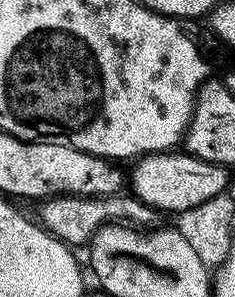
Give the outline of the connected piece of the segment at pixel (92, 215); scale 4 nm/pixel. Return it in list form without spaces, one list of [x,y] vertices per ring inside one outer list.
[[[57,194],[39,203],[40,216],[38,215],[38,222],[59,241],[71,248],[87,247],[95,233],[108,223],[131,224],[136,228],[148,228],[155,223],[152,221],[158,218],[157,211],[145,202],[139,202],[135,196],[124,197],[98,198],[79,194]]]

